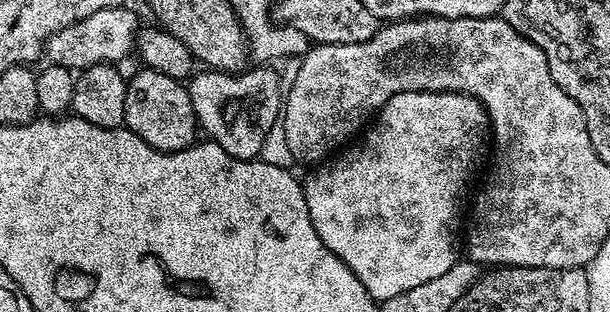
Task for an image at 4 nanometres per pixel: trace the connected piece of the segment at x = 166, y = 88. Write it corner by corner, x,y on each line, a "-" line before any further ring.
140,70
130,74
125,84
124,126
157,151
182,151
193,146
199,126
186,84
163,73

